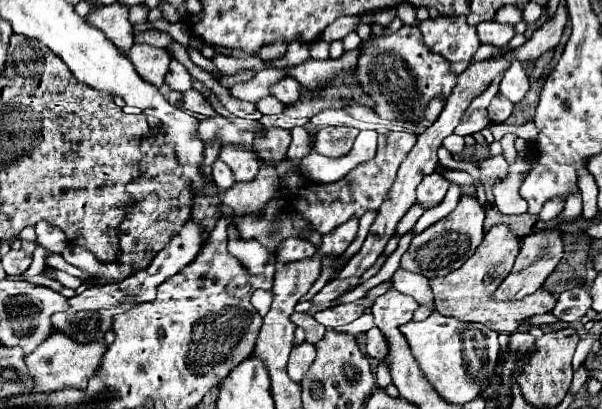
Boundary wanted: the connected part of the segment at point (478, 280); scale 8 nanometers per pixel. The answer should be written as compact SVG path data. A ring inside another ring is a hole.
M503 224L493 226L475 254L457 270L449 272L443 278L431 280L431 290L435 296L435 306L439 314L447 318L455 318L461 322L479 322L485 324L489 330L495 332L515 332L519 322L525 318L531 318L535 314L547 314L555 308L557 300L543 288L539 288L535 294L519 300L519 302L491 302L489 294L495 290L495 286L511 272L511 264L515 260L515 254L519 252L519 238Z

